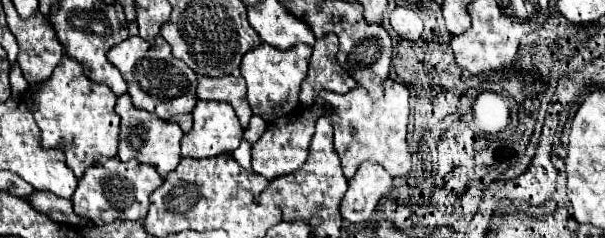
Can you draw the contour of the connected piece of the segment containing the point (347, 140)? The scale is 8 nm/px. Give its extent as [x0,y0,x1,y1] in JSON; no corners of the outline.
[317,80,411,180]

